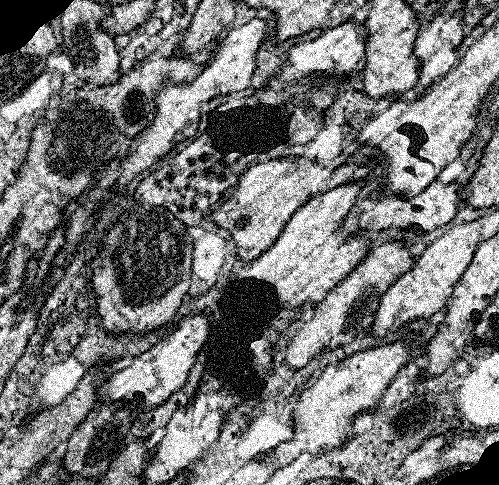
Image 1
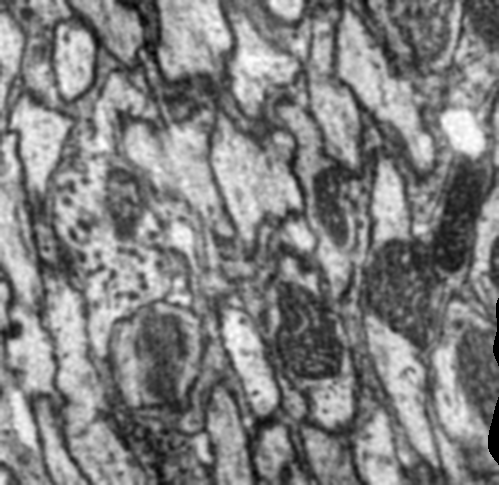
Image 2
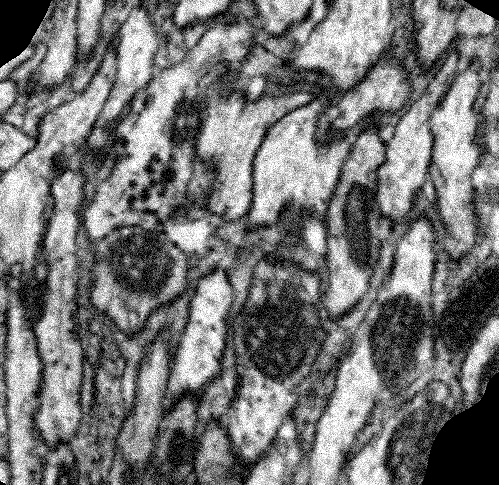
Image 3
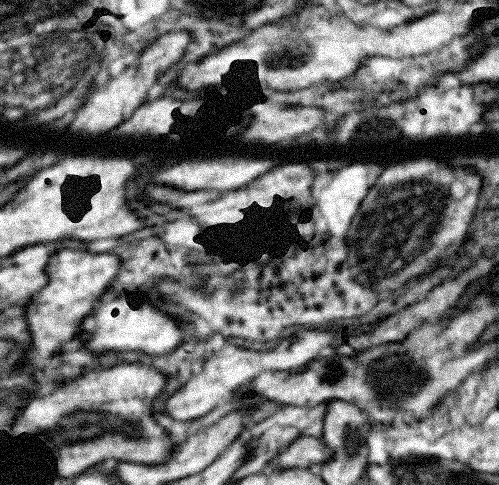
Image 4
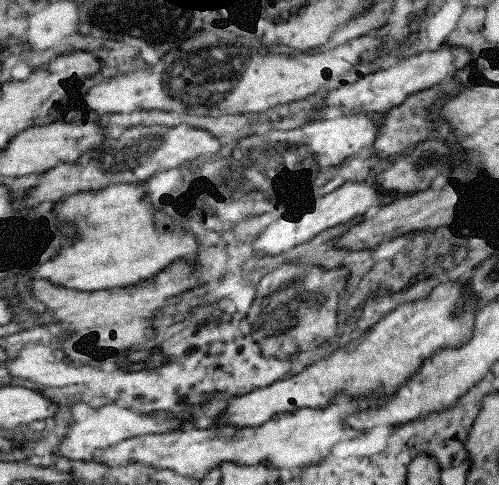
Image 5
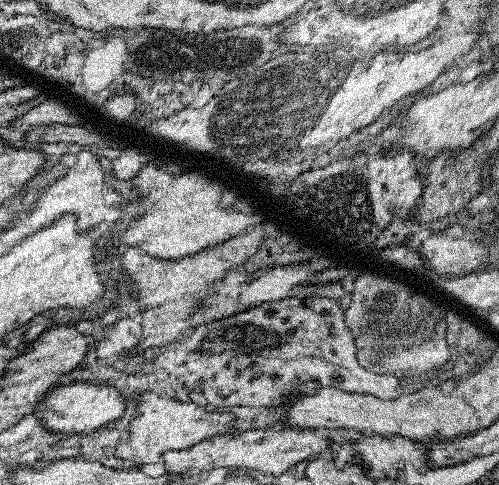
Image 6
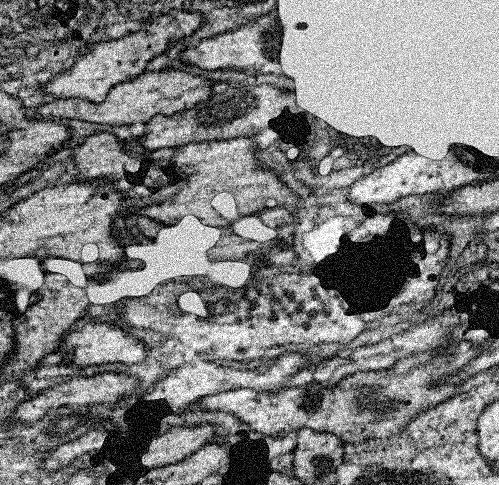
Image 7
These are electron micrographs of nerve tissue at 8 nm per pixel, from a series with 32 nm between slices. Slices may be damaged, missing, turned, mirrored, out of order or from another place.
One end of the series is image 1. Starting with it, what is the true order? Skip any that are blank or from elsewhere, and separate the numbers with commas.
1, 4, 7, 3, 5, 2, 6

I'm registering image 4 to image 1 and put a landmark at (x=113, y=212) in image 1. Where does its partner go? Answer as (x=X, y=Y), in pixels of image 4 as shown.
(x=402, y=293)

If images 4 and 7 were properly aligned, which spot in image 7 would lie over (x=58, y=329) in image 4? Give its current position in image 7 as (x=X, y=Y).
(x=47, y=341)

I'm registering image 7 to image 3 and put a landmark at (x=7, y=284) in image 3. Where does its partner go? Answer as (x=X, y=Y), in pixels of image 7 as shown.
(x=451, y=386)

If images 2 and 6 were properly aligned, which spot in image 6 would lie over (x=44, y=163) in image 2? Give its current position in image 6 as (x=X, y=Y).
(x=199, y=417)

